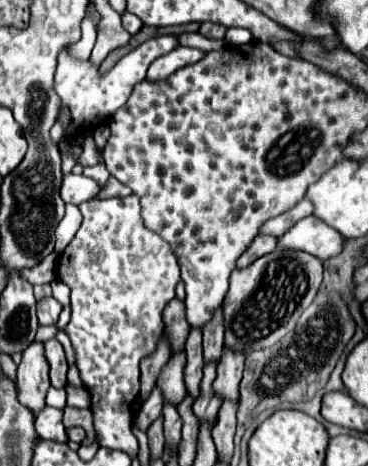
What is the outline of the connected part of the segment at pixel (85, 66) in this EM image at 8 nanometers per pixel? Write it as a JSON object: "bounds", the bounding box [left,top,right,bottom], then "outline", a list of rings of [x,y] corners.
{"bounds":[54,34,178,138],"outline":[[[166,34],[166,36],[158,36],[158,38],[152,38],[152,40],[146,40],[136,50],[132,50],[122,60],[118,60],[118,64],[106,74],[100,74],[98,66],[92,66],[88,60],[86,62],[78,62],[78,60],[70,58],[66,50],[62,50],[60,56],[58,56],[54,90],[58,92],[58,96],[62,100],[62,108],[60,108],[58,120],[66,124],[66,138],[72,136],[74,132],[78,132],[80,128],[86,130],[88,126],[98,126],[104,120],[108,120],[128,100],[134,84],[138,84],[140,80],[146,78],[148,66],[156,58],[160,58],[160,56],[168,54],[170,50],[174,50],[176,46],[178,46],[178,36],[176,34]]]}

